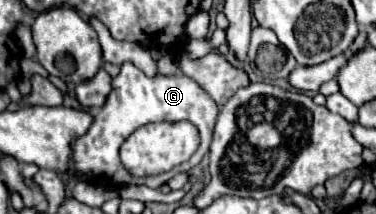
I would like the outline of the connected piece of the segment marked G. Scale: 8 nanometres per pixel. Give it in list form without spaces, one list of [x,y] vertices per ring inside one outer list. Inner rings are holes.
[[[123,64],[121,72],[113,78],[111,82],[113,90],[107,98],[107,102],[93,110],[95,122],[89,128],[89,132],[81,138],[75,140],[75,172],[83,172],[83,174],[95,174],[107,176],[107,182],[111,186],[123,186],[123,184],[145,184],[149,188],[159,188],[163,184],[167,184],[167,180],[171,180],[175,174],[185,172],[193,166],[197,166],[203,158],[203,154],[209,150],[211,144],[211,134],[213,134],[213,126],[217,120],[217,104],[211,100],[211,96],[207,96],[207,92],[203,92],[203,88],[199,88],[199,84],[195,84],[195,80],[191,80],[189,76],[183,74],[175,74],[175,76],[163,76],[163,74],[155,74],[153,78],[149,78],[147,74],[143,74],[139,68],[135,68],[133,64]],[[187,120],[191,124],[197,126],[199,136],[201,136],[201,144],[197,148],[197,152],[193,154],[193,162],[183,162],[181,166],[171,168],[165,174],[155,174],[155,176],[145,176],[145,178],[135,178],[131,176],[125,166],[119,160],[119,146],[141,126],[151,124],[151,122],[181,122]]]

